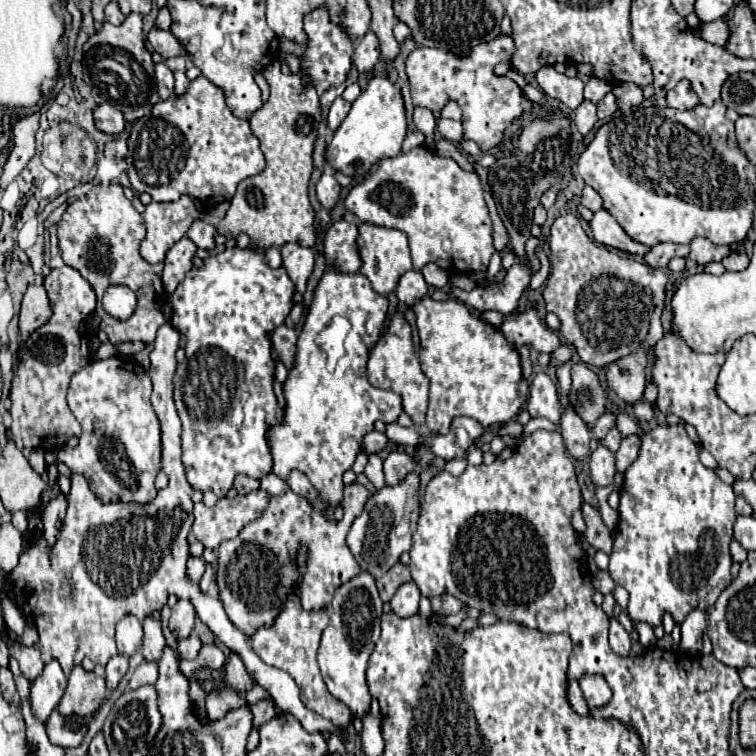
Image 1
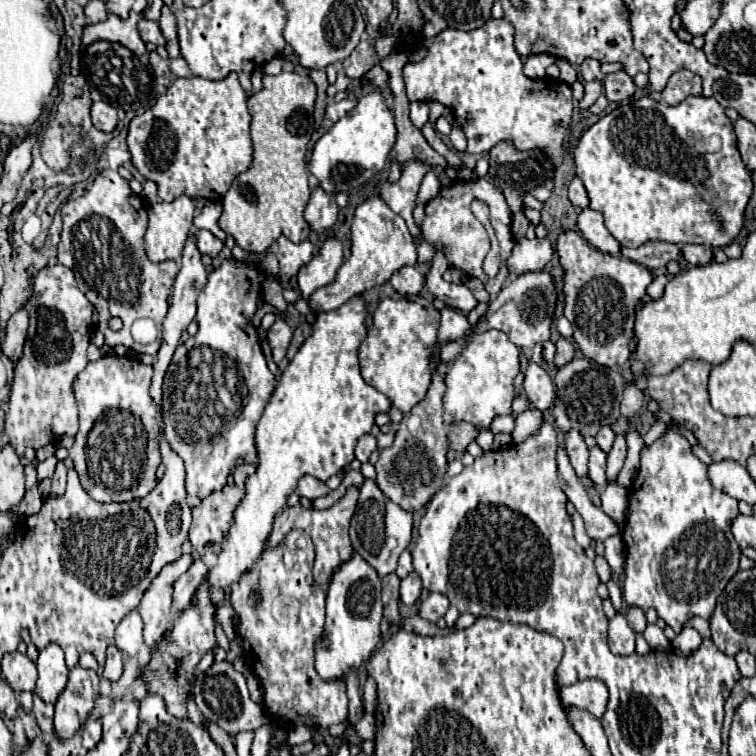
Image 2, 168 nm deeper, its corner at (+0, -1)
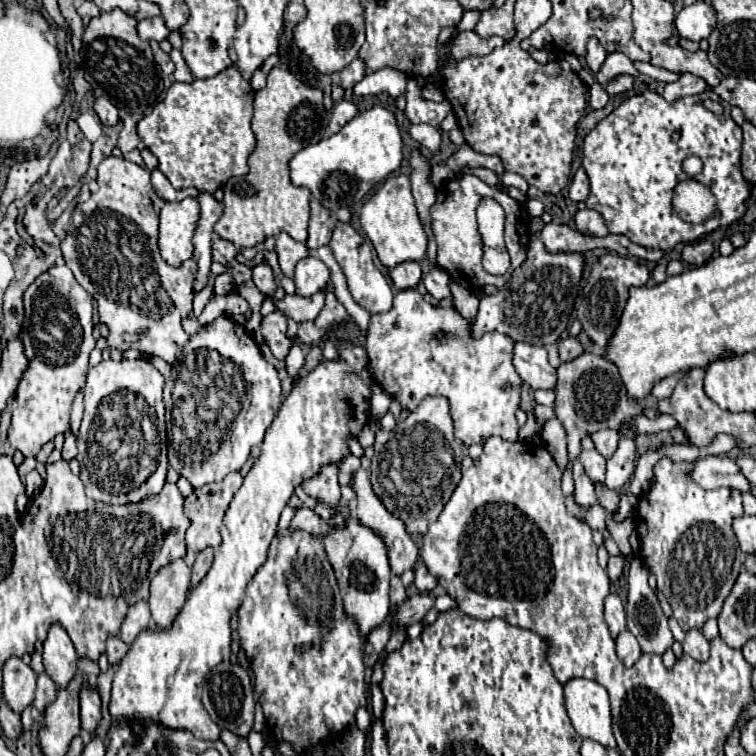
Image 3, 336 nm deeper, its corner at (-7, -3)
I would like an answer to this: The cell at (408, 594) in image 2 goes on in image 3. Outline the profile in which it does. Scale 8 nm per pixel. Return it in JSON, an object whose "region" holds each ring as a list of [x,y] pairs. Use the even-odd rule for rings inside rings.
{"region":[[[416,563],[414,573],[416,573],[416,577],[414,577],[414,587],[416,587],[420,593],[430,593],[430,591],[438,585],[436,579],[428,573],[428,569],[426,569],[422,563]]]}

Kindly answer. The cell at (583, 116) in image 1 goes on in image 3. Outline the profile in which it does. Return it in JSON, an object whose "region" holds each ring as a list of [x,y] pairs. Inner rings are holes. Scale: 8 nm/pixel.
{"region":[[[610,53],[610,55],[606,57],[602,69],[596,73],[596,81],[598,81],[602,87],[606,87],[614,77],[618,77],[618,75],[622,75],[622,73],[628,73],[628,75],[632,75],[632,77],[638,77],[638,71],[634,69],[632,61],[630,61],[626,55],[622,55],[622,53]]]}

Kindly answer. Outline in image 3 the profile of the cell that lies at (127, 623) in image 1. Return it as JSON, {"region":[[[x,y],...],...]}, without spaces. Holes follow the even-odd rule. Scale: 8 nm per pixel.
{"region":[[[138,601],[128,609],[128,615],[120,627],[120,639],[126,645],[132,645],[134,639],[138,637],[138,633],[142,629],[150,629],[152,627],[152,617],[150,617],[150,609],[146,601]]]}

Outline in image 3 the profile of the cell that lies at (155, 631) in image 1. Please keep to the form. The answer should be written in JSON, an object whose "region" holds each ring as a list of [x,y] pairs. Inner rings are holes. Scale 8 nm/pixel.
{"region":[[[184,559],[172,561],[150,583],[150,613],[158,629],[170,629],[170,621],[178,615],[190,591],[190,567]]]}

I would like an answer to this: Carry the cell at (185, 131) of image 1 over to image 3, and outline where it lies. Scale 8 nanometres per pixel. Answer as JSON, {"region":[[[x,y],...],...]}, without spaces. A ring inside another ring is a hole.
{"region":[[[228,67],[210,79],[196,79],[194,83],[172,83],[166,99],[160,101],[150,115],[138,121],[138,137],[142,139],[144,147],[156,155],[160,163],[158,169],[168,177],[174,189],[196,187],[198,191],[214,193],[216,189],[224,187],[230,177],[248,173],[248,157],[256,147],[256,139],[250,129],[254,111],[252,103],[254,89],[248,81],[242,79],[236,67]]]}

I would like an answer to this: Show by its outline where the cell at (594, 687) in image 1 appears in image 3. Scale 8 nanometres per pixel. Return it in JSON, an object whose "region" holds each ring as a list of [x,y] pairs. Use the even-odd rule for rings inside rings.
{"region":[[[570,679],[564,685],[564,699],[568,717],[580,737],[588,737],[608,749],[616,749],[610,699],[602,685],[588,679]]]}

